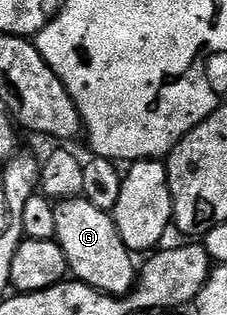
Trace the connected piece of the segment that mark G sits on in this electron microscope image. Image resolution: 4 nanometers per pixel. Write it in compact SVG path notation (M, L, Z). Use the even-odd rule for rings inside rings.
M84 196L59 201L55 204L54 210L56 240L64 251L67 263L70 264L70 273L86 285L99 289L101 293L125 297L136 280L135 258L124 239L120 239L120 231L116 231L113 216L99 207L94 207Z

